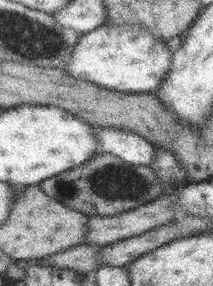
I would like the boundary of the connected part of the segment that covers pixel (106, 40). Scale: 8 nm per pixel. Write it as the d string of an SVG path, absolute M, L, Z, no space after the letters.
M106 24L82 35L80 42L74 47L72 58L62 69L78 80L93 82L110 90L148 93L161 84L163 76L168 72L170 61L171 54L165 42L156 40L142 26Z

